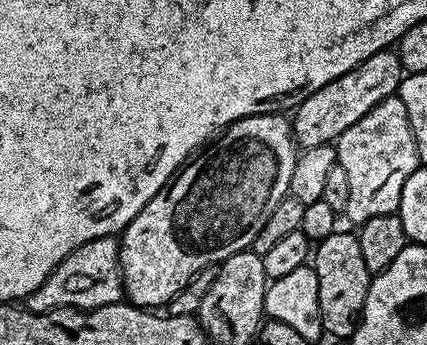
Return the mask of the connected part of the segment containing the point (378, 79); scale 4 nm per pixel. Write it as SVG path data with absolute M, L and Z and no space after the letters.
M386 48L370 55L370 59L346 71L346 75L326 83L326 87L318 87L314 95L310 95L302 104L296 106L290 117L292 138L301 150L335 143L342 131L346 131L346 127L354 127L354 123L358 123L358 119L362 119L366 111L378 107L382 99L397 96L405 76L406 70L400 61L399 52Z

